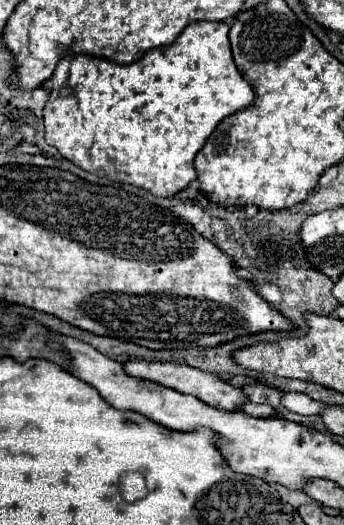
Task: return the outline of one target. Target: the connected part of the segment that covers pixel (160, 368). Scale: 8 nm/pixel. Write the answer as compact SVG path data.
M129 357L129 359L123 363L123 369L125 369L125 373L131 375L131 377L147 379L147 381L153 381L153 383L163 383L163 385L169 387L169 389L175 389L175 391L179 391L179 393L193 395L193 397L201 399L203 403L213 405L213 407L217 407L217 409L237 411L237 409L241 407L241 403L247 401L247 397L243 395L241 389L231 387L229 383L225 383L223 379L219 379L219 377L213 375L213 373L199 371L199 369L189 367L189 365L183 365L183 363L165 363L165 361L147 361L147 359L139 359L139 357Z

